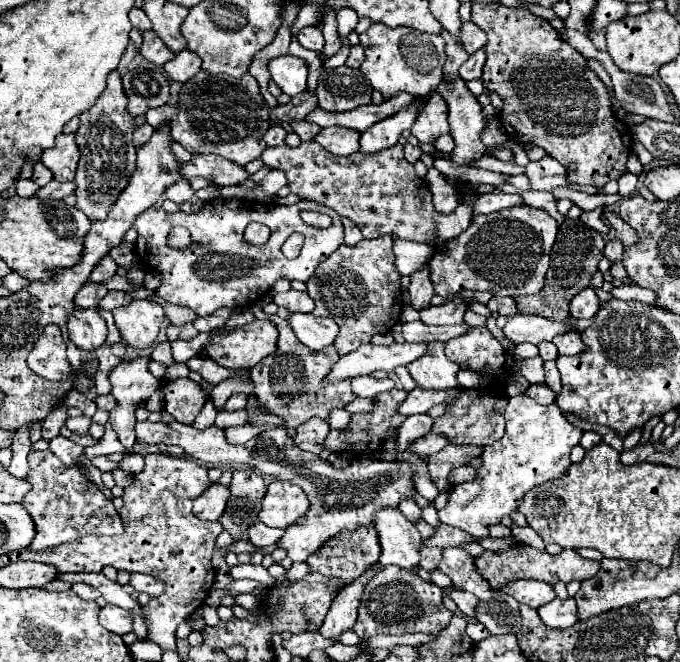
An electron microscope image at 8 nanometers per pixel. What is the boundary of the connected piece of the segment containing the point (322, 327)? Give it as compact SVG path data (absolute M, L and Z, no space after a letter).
M292 314L288 318L294 334L314 352L332 346L338 336L338 324L332 318L316 318L314 314Z

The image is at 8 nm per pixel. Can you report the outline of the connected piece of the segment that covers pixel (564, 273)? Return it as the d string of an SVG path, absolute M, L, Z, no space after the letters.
M566 220L556 236L556 242L550 252L550 268L546 274L546 286L534 296L518 296L516 306L518 314L536 314L548 320L566 320L570 318L570 300L590 286L592 274L598 270L598 262L604 256L602 236L584 226L580 220Z

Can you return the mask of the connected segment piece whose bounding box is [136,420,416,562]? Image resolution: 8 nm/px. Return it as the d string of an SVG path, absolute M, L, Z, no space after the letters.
M138 422L136 436L146 444L176 444L186 450L192 458L200 460L204 466L236 466L248 464L256 470L270 474L274 478L286 478L300 486L306 496L316 496L316 502L310 506L308 514L300 518L298 524L286 528L286 536L278 542L280 548L288 550L288 558L292 562L306 562L318 548L324 546L326 540L334 538L342 530L354 532L362 526L374 526L374 514L382 508L398 508L404 498L412 498L416 492L414 486L414 470L410 464L394 460L382 462L378 458L364 458L352 462L348 468L332 468L326 460L300 450L288 436L284 428L272 428L262 432L260 436L248 440L242 446L230 446L224 438L224 432L218 428L196 430L192 424L184 422Z

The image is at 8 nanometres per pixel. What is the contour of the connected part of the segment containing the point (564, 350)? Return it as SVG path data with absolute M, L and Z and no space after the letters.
M566 332L562 336L556 336L552 342L556 344L560 356L576 356L584 350L584 342L580 338L580 332Z

